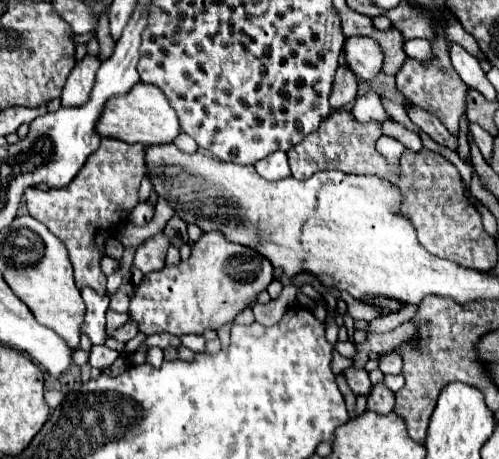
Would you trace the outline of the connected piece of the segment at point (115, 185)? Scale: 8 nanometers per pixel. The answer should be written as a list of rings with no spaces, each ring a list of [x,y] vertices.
[[[102,139],[100,147],[88,157],[88,163],[84,163],[68,187],[50,191],[40,191],[34,187],[24,193],[28,211],[34,213],[34,219],[44,223],[66,245],[78,289],[92,287],[96,293],[106,295],[106,275],[100,269],[100,259],[106,255],[106,241],[114,231],[114,211],[118,229],[130,219],[132,209],[138,205],[138,189],[144,175],[144,145]]]

